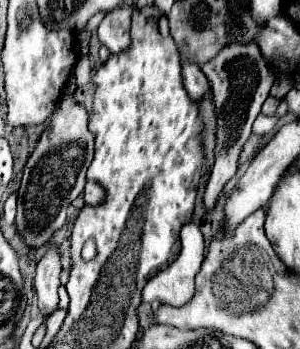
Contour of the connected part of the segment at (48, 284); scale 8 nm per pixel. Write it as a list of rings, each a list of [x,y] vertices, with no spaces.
[[[51,245],[47,249],[47,253],[41,257],[41,261],[37,263],[37,271],[35,271],[35,279],[33,279],[33,289],[37,295],[39,311],[45,317],[57,309],[59,277],[61,277],[61,257],[57,251],[57,245]]]

